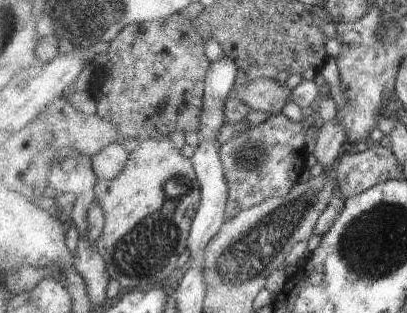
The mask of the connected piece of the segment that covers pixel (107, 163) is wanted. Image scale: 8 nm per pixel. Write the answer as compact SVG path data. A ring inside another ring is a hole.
M113 143L94 155L92 167L97 177L115 179L125 171L131 156L124 145Z

